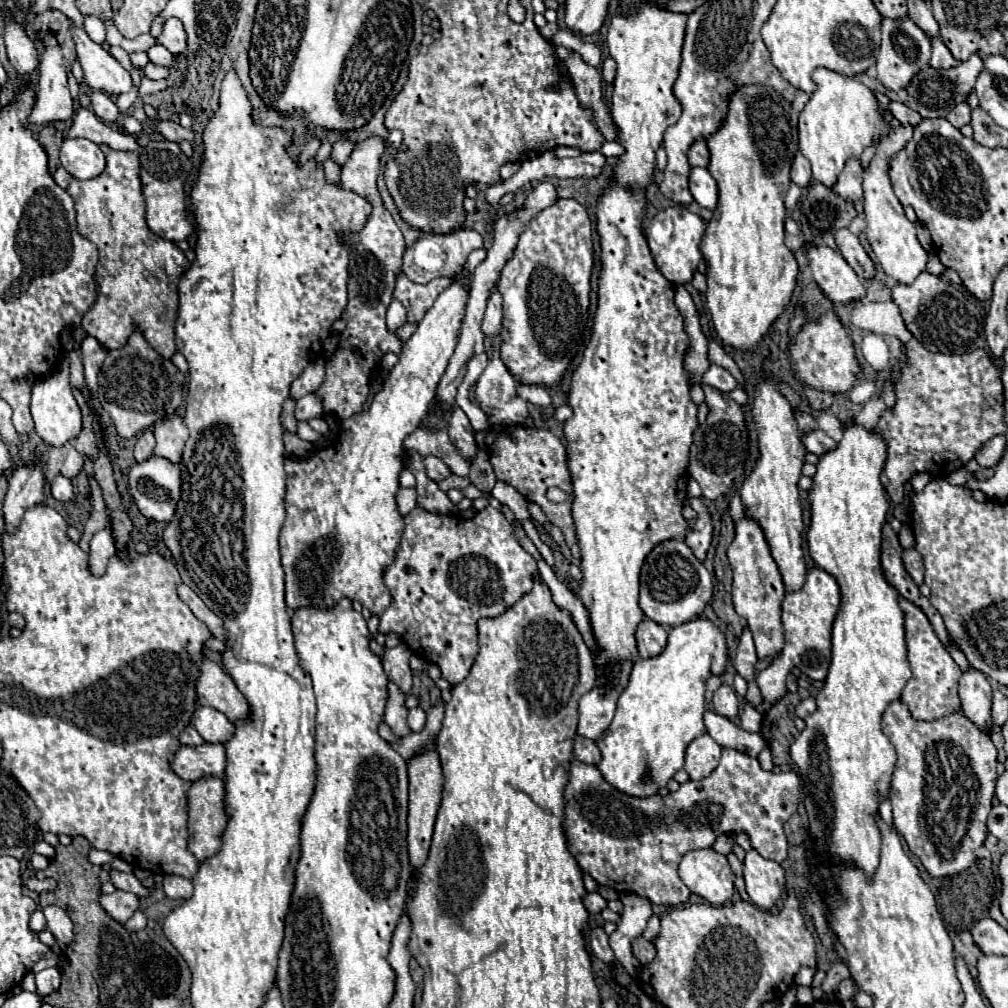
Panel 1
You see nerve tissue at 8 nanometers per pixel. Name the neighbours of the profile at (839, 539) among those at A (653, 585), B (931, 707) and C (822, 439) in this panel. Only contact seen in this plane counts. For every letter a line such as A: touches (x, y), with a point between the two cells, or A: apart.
A: apart
B: touches (906, 646)
C: touches (829, 450)

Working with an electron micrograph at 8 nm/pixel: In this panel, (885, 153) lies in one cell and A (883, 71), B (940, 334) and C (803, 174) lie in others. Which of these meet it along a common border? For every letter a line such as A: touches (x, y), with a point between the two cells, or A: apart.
A: apart
B: touches (912, 281)
C: apart

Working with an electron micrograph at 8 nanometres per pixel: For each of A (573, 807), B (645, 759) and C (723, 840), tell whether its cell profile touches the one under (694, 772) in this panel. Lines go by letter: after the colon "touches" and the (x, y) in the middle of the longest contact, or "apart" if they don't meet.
A: touches (711, 772)
B: touches (688, 745)
C: apart

